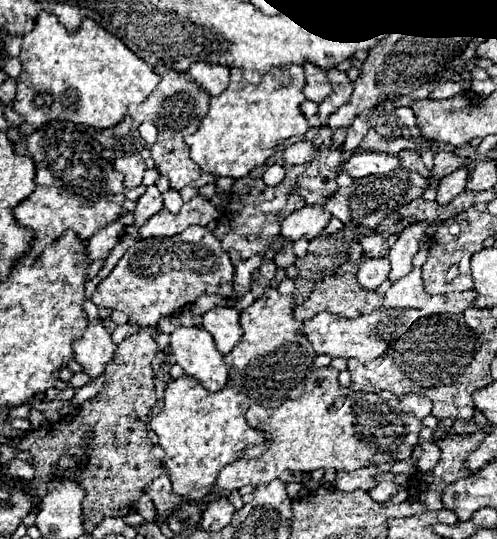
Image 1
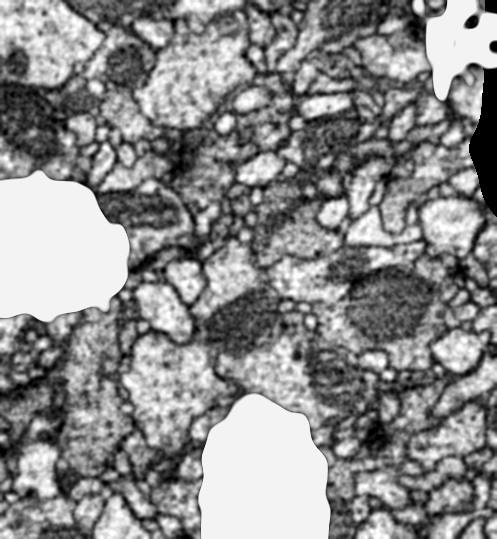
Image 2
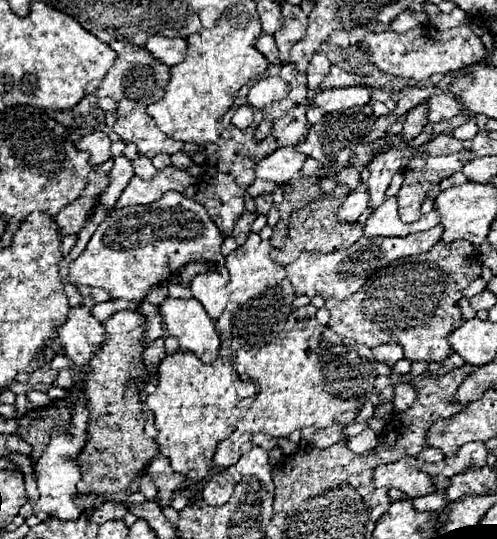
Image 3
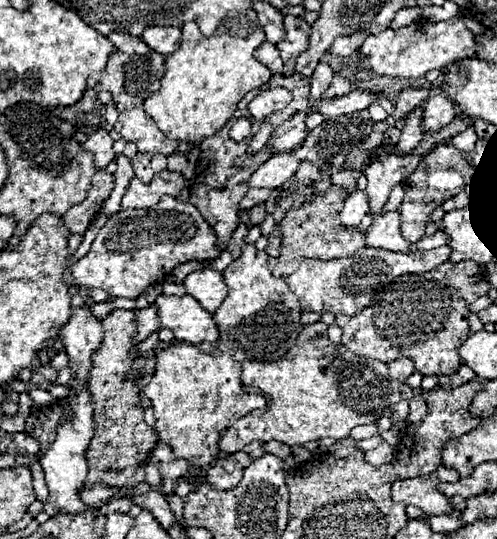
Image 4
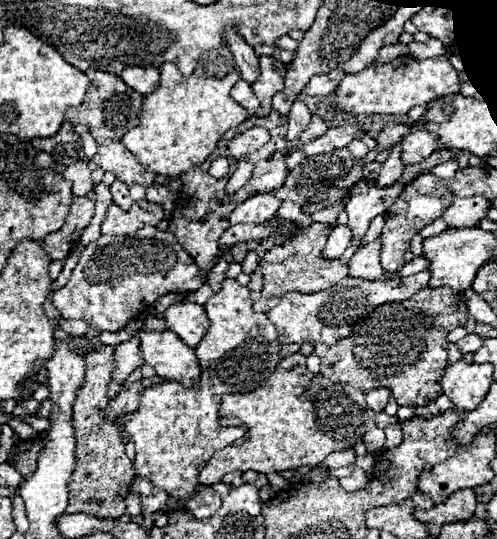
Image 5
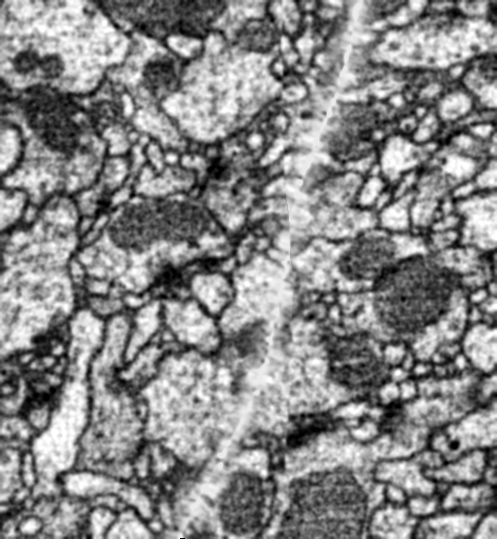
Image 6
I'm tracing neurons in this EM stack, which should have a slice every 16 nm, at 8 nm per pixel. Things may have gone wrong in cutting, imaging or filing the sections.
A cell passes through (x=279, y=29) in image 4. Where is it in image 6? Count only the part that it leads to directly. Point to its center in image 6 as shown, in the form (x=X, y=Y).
(x=292, y=17)

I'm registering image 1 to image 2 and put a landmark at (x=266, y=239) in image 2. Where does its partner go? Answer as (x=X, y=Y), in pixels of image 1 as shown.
(x=306, y=293)

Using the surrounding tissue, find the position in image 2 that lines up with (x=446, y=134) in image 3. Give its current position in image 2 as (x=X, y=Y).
(x=432, y=140)

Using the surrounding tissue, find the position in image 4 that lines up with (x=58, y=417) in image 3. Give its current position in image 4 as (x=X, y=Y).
(x=62, y=414)

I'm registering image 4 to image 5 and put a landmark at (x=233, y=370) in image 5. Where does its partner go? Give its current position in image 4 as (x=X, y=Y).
(x=253, y=337)

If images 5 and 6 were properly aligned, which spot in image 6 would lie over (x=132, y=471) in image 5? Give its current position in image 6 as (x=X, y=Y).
(x=143, y=434)

